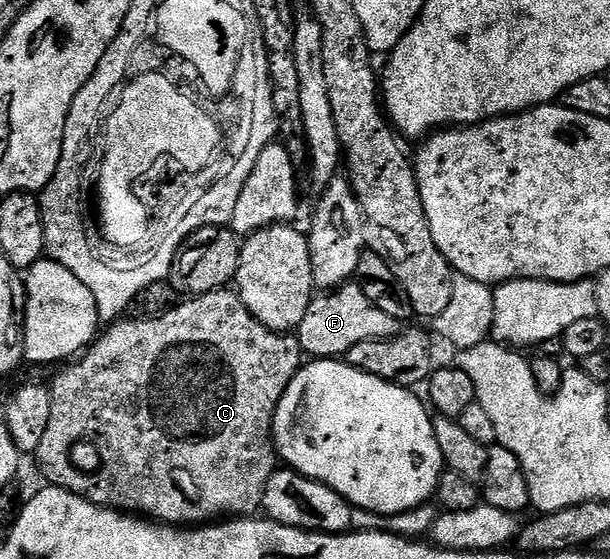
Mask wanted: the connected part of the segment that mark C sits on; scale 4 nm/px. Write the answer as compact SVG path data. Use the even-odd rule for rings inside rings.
M230 288L218 289L200 297L184 300L160 317L138 319L139 321L127 320L120 319L114 322L108 328L111 330L107 334L104 332L78 360L71 363L76 365L68 364L68 369L57 374L55 382L50 382L49 427L45 427L45 436L34 452L34 456L39 457L40 471L51 480L48 482L52 486L68 489L72 495L84 497L90 504L101 509L114 509L124 515L139 514L168 527L199 527L216 519L247 519L258 514L263 507L265 487L277 468L277 450L273 436L275 412L289 383L298 375L305 361L298 336L276 333L274 329L262 325L245 307L238 292ZM82 441L92 441L99 452L99 470L96 473L82 473L78 463L71 458L75 445L81 444Z

